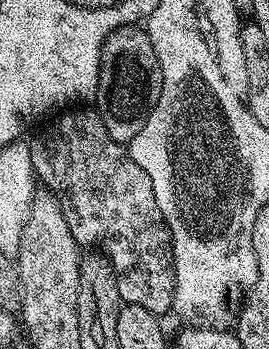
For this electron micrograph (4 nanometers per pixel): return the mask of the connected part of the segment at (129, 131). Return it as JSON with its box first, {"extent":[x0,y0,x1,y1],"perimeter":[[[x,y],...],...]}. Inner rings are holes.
{"extent":[97,24,162,144],"perimeter":[[[132,24],[109,32],[99,53],[97,110],[113,140],[130,144],[133,136],[141,132],[147,115],[161,96],[162,79],[157,52],[153,52],[146,29]]]}

